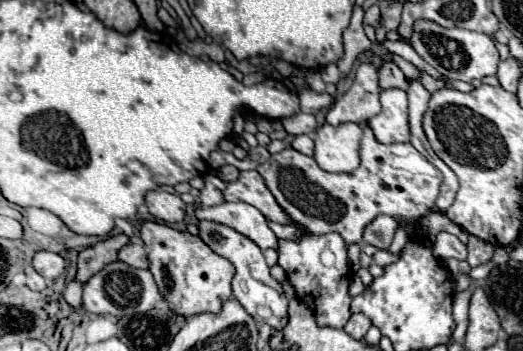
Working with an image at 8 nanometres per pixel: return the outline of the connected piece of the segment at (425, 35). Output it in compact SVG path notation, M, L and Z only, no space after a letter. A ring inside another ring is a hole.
M426 18L414 22L408 44L438 72L442 72L448 78L456 78L464 82L470 82L474 78L482 80L484 76L494 76L500 62L500 54L490 36L464 28L444 28Z

